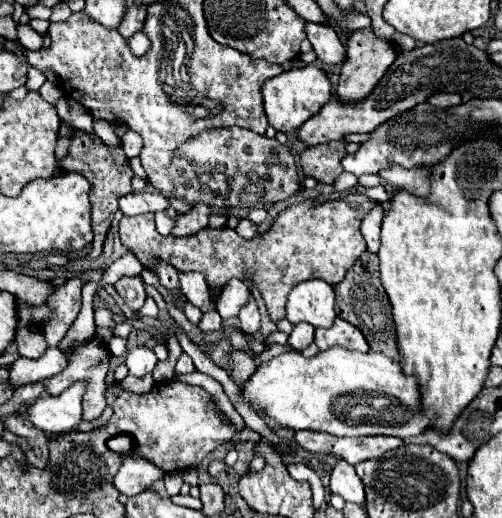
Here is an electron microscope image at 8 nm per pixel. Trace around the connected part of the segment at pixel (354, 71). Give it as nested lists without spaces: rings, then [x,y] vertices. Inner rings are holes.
[[[370,28],[352,32],[348,38],[348,46],[346,46],[346,62],[342,66],[340,82],[336,86],[336,98],[340,102],[360,102],[368,98],[370,90],[374,90],[374,86],[388,72],[394,60],[396,60],[394,46],[390,42],[380,42],[380,38],[376,38]]]

